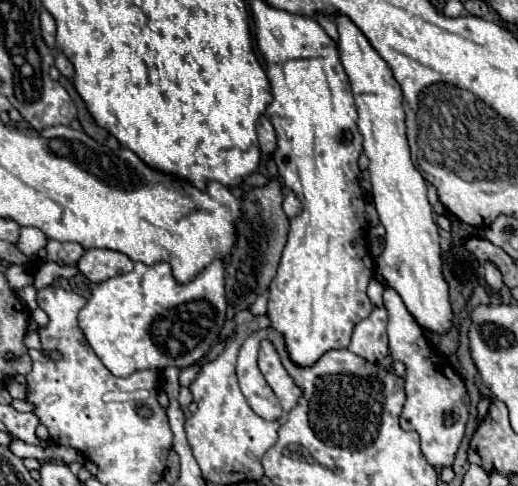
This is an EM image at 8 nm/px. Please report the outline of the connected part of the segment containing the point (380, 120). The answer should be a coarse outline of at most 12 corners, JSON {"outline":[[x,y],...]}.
{"outline":[[344,16],[380,224],[376,270],[428,332],[452,306],[440,236],[406,142],[402,90]]}

